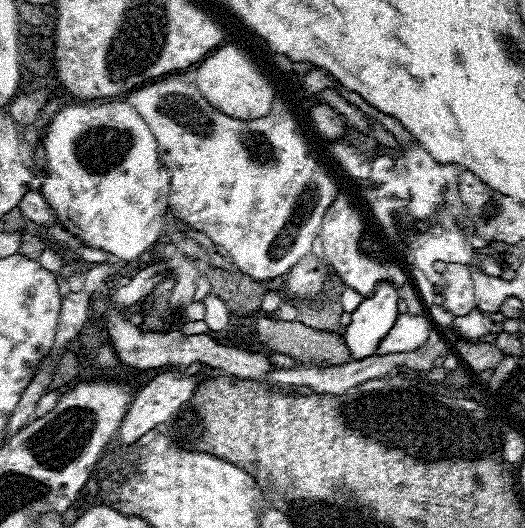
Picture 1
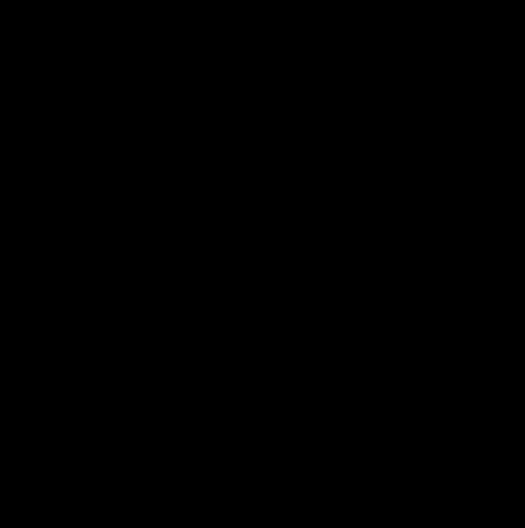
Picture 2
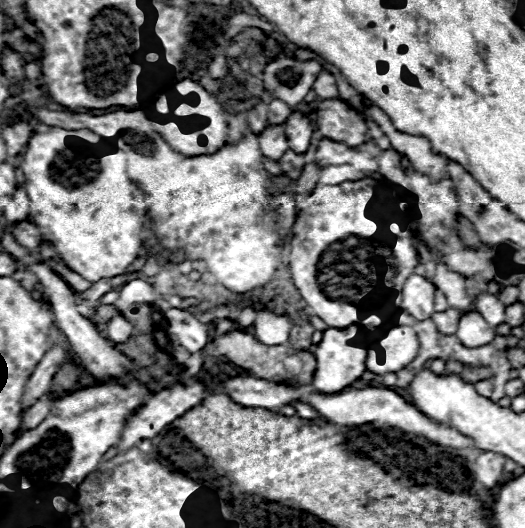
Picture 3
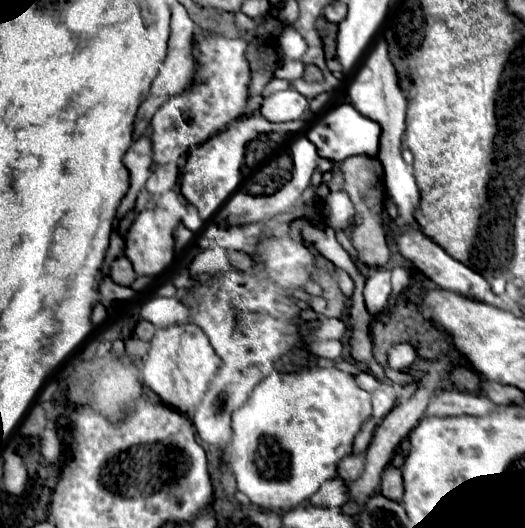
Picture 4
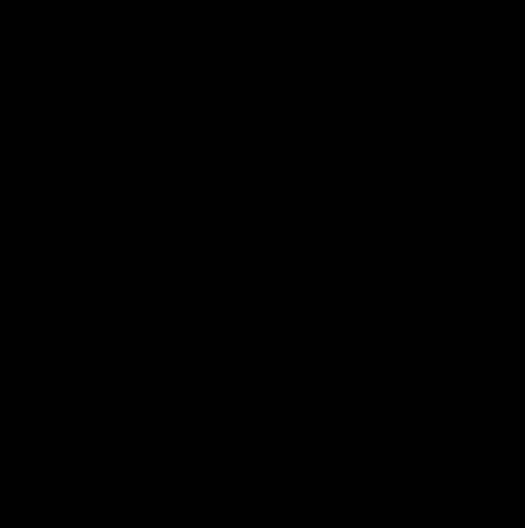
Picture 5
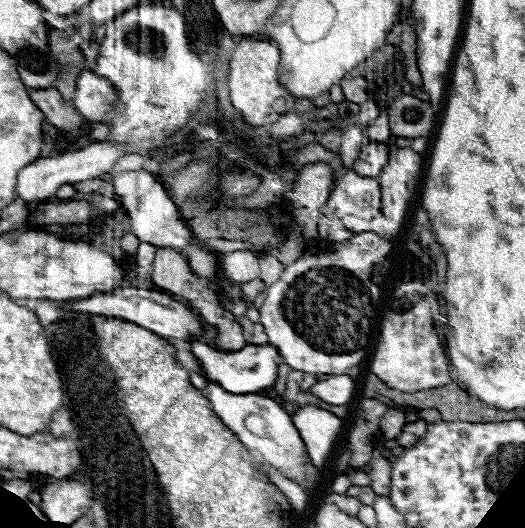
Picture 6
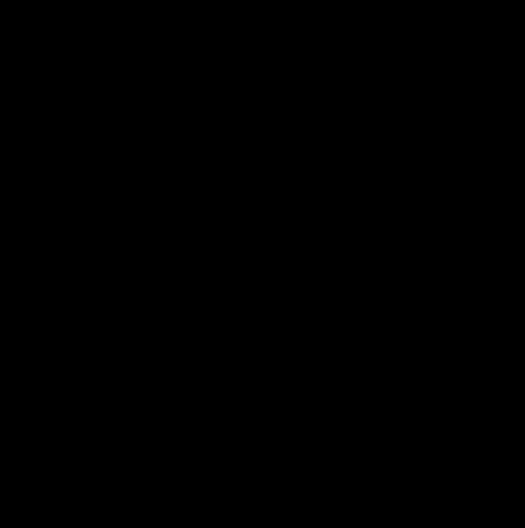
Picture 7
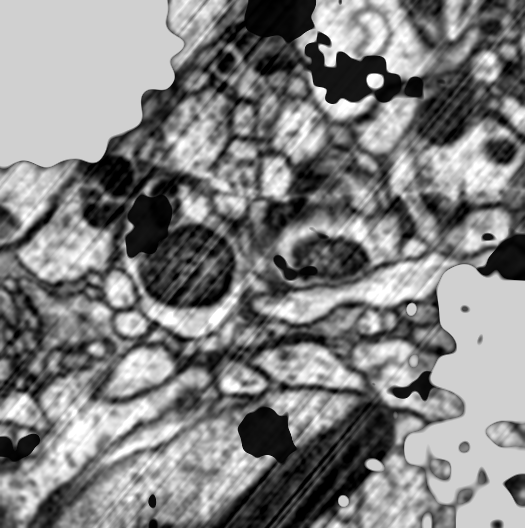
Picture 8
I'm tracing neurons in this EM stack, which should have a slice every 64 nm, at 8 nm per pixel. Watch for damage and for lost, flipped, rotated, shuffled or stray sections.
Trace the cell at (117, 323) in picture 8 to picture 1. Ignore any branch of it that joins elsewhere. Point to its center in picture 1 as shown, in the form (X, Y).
(410, 333)

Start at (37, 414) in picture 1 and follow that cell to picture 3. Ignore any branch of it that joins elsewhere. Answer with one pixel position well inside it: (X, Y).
(33, 418)

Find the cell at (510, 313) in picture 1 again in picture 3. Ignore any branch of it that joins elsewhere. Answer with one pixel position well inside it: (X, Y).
(514, 315)

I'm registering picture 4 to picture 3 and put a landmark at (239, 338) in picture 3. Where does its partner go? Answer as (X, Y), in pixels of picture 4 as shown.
(364, 236)

